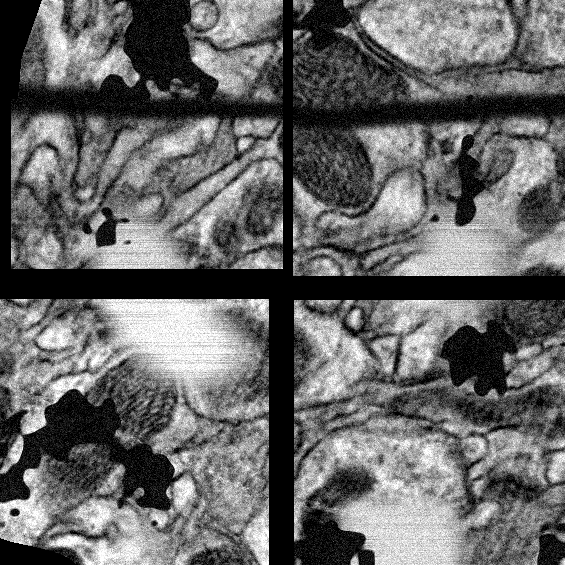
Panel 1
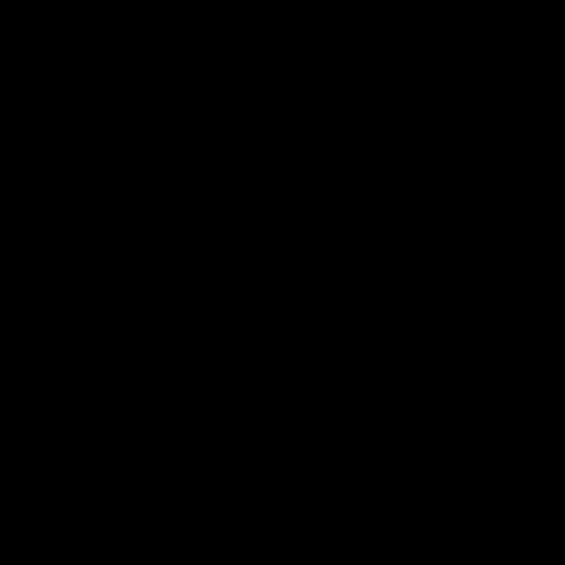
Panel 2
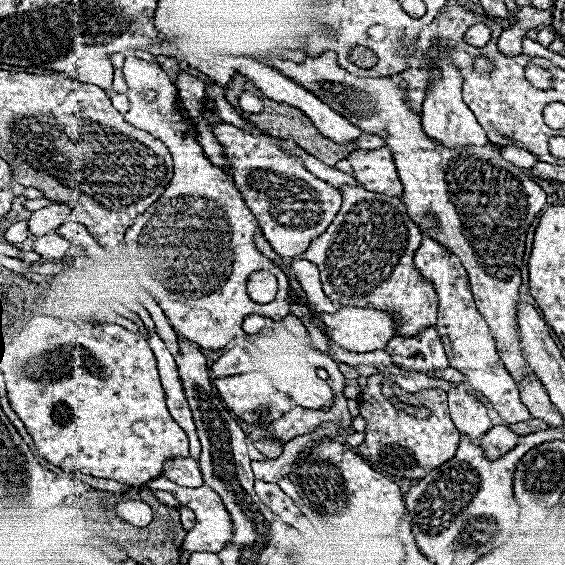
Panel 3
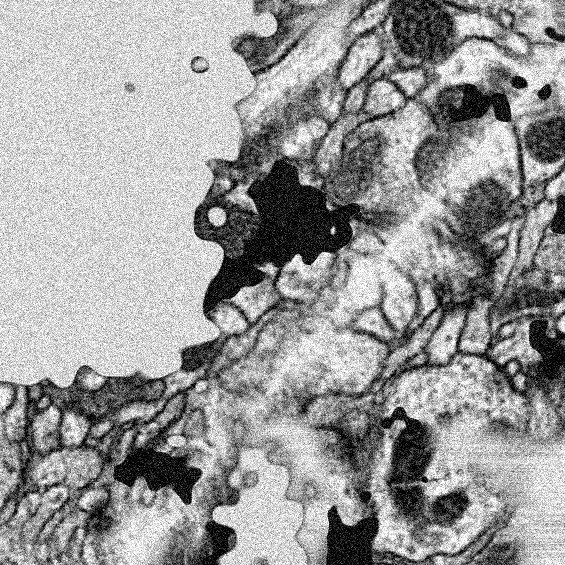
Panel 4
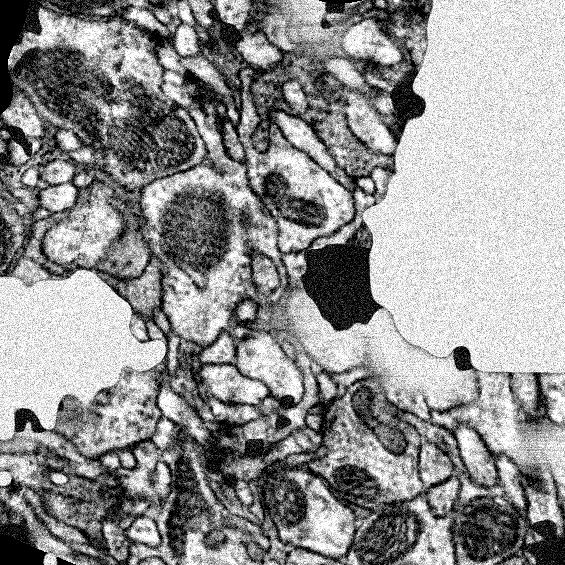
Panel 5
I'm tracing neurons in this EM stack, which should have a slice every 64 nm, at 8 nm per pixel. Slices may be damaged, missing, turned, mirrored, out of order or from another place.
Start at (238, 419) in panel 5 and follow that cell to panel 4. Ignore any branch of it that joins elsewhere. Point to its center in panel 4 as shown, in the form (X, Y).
(427, 301)

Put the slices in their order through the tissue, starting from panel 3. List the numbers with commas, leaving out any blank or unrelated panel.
3, 1, 5, 4

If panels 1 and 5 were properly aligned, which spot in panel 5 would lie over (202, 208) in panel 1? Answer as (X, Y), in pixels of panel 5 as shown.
(301, 152)

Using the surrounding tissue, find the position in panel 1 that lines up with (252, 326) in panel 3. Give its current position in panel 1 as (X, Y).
(357, 322)

